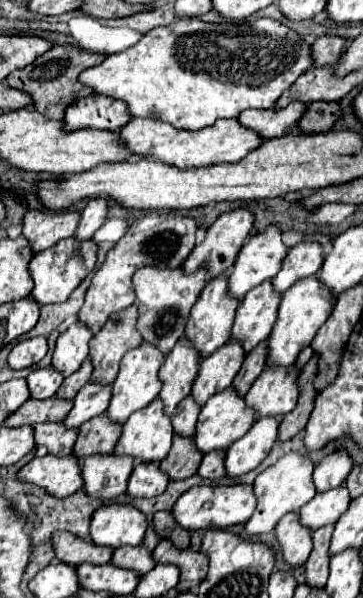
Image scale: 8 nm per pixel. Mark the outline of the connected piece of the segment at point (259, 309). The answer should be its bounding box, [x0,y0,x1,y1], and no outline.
[231,281,281,353]

